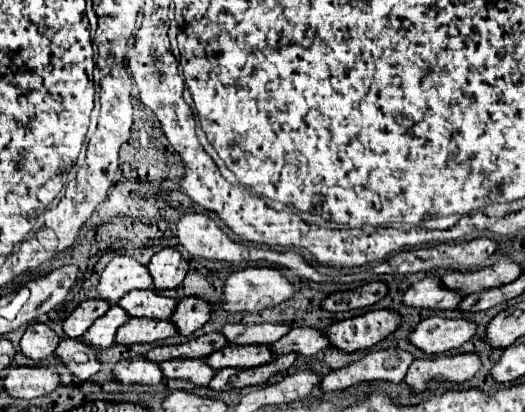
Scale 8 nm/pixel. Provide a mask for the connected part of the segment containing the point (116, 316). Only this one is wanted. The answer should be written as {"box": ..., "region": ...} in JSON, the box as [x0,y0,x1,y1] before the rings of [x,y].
{"box":[82,305,128,353],"region":[[[118,305],[110,307],[100,319],[94,321],[94,325],[82,335],[84,345],[90,345],[94,349],[94,353],[100,353],[104,349],[108,349],[114,343],[114,335],[118,331],[118,327],[122,327],[128,321],[128,315],[124,309],[120,309]]]}

